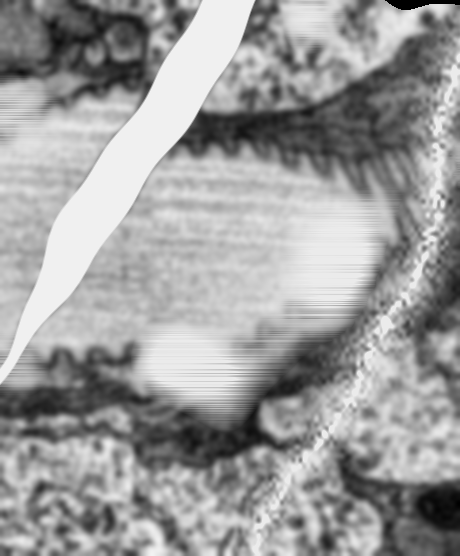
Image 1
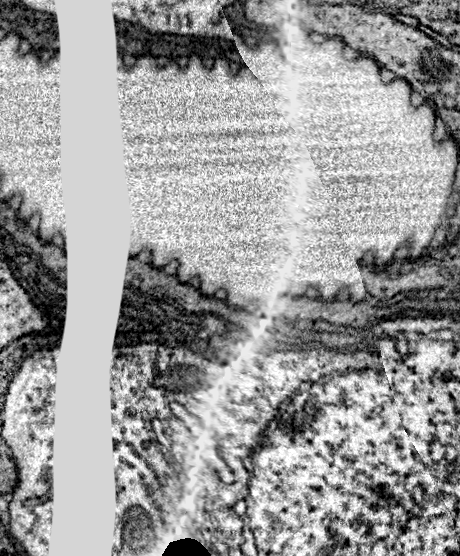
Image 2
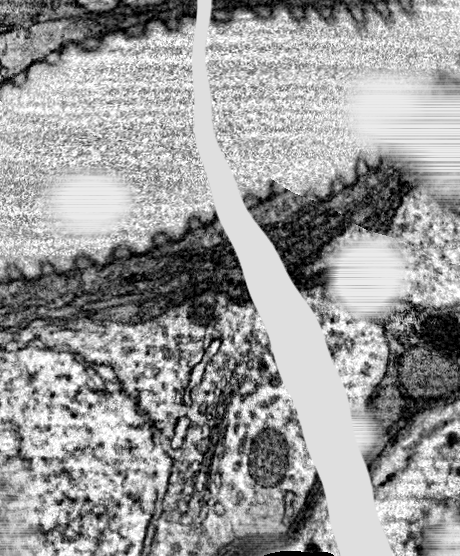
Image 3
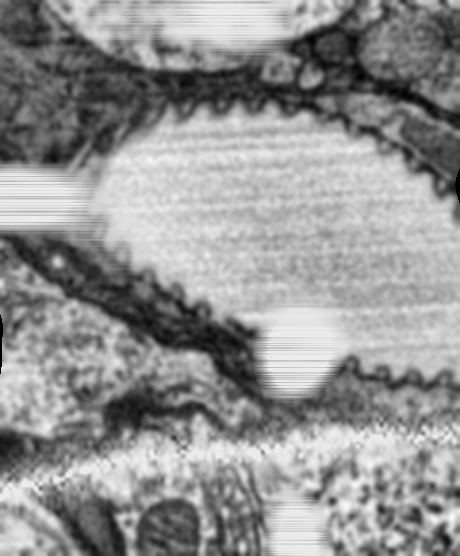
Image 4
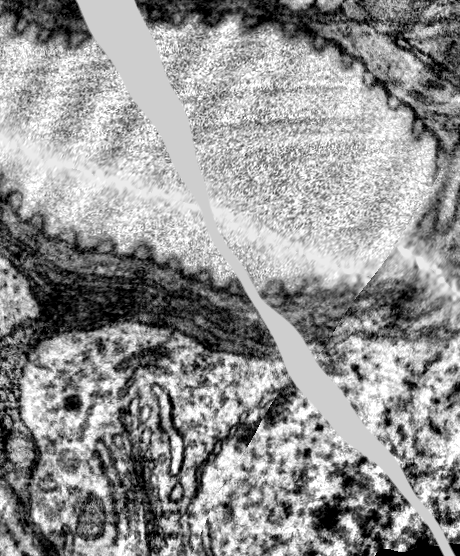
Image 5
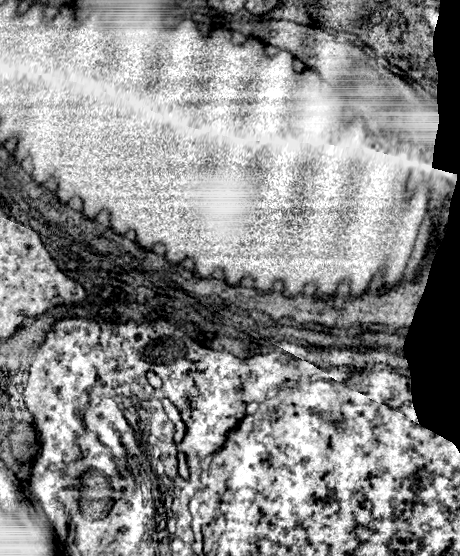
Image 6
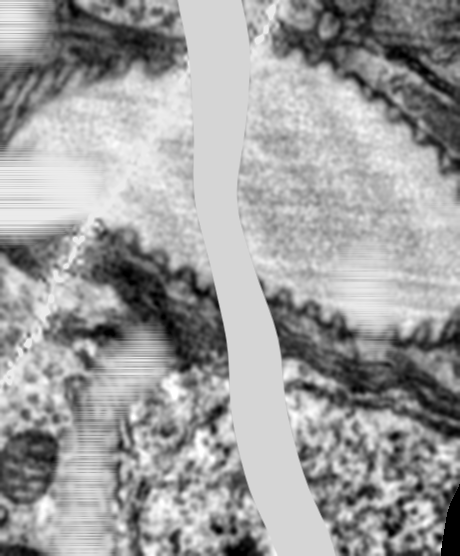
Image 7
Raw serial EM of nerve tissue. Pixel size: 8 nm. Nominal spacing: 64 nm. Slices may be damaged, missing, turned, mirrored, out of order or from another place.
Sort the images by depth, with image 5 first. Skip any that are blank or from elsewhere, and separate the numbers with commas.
5, 2, 6, 3, 1, 7, 4

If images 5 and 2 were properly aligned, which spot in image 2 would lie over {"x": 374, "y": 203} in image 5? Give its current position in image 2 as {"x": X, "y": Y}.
{"x": 378, "y": 186}

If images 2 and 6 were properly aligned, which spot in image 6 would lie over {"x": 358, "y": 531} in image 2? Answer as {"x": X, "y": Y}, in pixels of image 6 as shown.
{"x": 301, "y": 535}

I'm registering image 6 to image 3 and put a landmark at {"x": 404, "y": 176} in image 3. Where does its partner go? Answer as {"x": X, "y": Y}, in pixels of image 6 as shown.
{"x": 5, "y": 183}

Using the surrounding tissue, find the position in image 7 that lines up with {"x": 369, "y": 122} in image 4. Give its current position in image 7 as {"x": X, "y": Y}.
{"x": 377, "y": 82}

